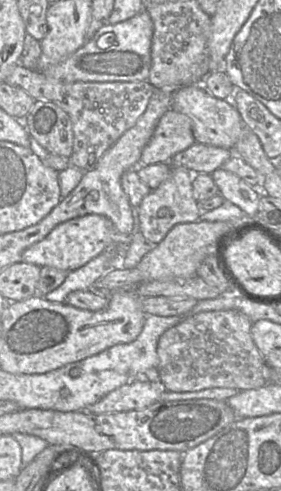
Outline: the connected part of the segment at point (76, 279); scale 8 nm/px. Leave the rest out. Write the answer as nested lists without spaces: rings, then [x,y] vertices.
[[[115,246],[90,260],[84,266],[68,272],[65,281],[44,298],[54,303],[64,303],[67,296],[75,291],[91,290],[108,272],[123,267],[123,248]]]

